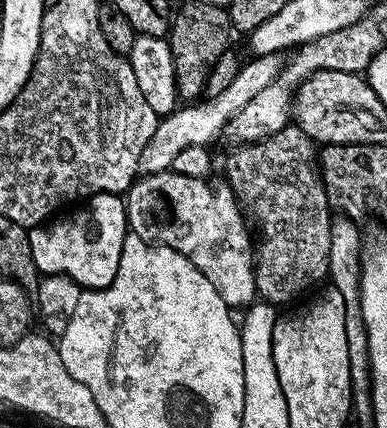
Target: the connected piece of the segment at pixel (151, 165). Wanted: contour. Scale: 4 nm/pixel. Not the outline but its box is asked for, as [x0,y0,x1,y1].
[139,53,284,174]

